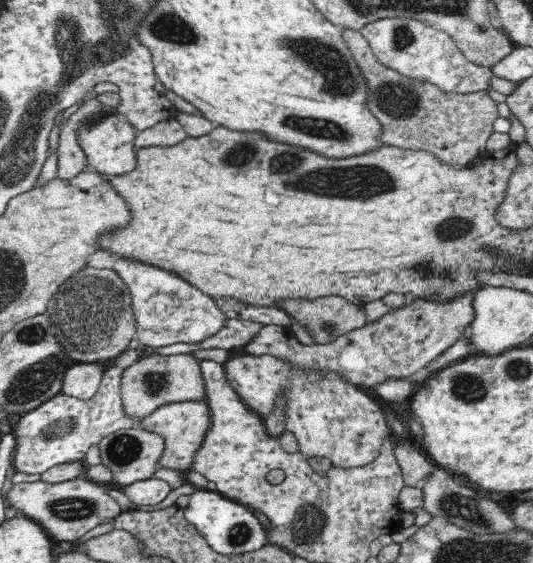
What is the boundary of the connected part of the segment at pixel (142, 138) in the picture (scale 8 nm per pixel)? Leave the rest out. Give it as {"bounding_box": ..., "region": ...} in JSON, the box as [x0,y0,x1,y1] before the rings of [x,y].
{"bounding_box":[133,118,187,149],"region":[[[175,118],[158,120],[149,128],[138,131],[133,144],[136,149],[144,146],[172,145],[187,137],[187,131]]]}

